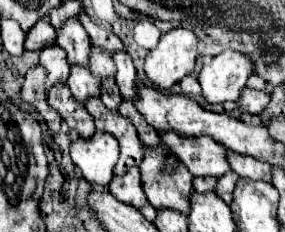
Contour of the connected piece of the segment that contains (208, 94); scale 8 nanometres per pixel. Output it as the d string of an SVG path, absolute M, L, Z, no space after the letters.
M226 50L218 56L206 58L198 82L202 86L202 98L208 104L236 102L246 80L254 72L252 62L234 50Z

